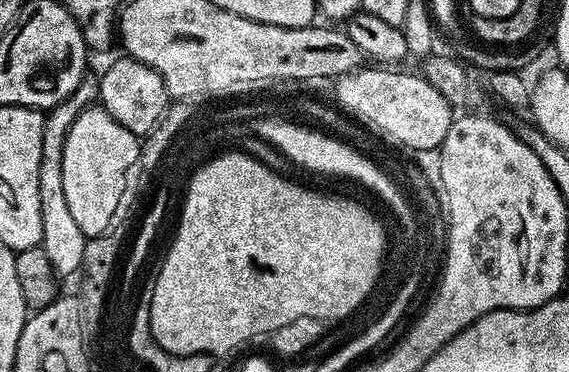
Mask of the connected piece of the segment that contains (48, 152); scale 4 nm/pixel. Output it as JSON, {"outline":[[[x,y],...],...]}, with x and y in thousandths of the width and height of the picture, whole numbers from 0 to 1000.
{"outline":[[[162,204],[149,207],[121,263],[91,288],[77,312],[74,441],[67,452],[67,527],[74,559],[74,634],[77,637],[74,664],[98,737],[105,742],[127,734],[132,739],[142,723],[151,648],[144,613],[137,613],[123,559],[116,551],[116,513],[109,505],[109,409],[116,398],[116,366],[130,323],[137,323],[141,304],[163,282],[170,263],[170,212]]]}

